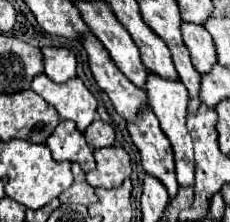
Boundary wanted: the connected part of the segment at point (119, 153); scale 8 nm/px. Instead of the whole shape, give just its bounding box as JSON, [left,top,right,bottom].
[87,147,131,189]

